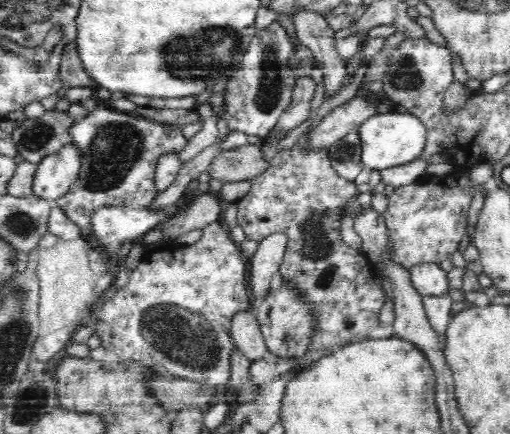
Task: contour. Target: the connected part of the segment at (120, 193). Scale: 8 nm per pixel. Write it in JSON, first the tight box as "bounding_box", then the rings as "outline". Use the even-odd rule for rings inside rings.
{"bounding_box":[53,106,188,233],"outline":[[[97,106],[84,118],[76,120],[69,133],[71,142],[78,146],[78,153],[82,153],[82,166],[70,191],[53,203],[66,212],[70,221],[78,224],[84,233],[93,232],[92,216],[99,207],[138,202],[140,206],[149,208],[158,192],[155,186],[158,160],[164,154],[181,152],[188,144],[181,126]]]}

